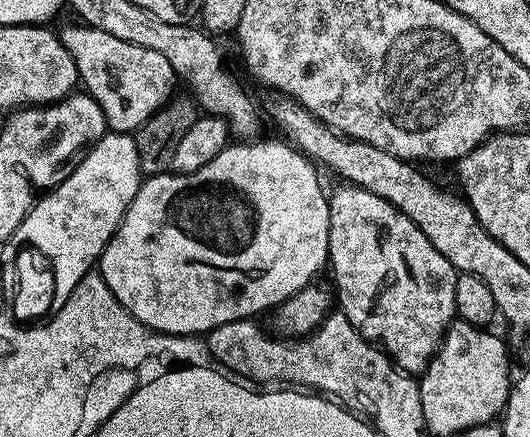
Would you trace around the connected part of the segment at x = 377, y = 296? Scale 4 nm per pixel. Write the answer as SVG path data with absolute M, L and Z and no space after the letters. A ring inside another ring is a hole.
M340 184L333 191L329 191L330 199L330 223L328 224L328 259L329 269L334 269L334 286L336 291L337 309L344 315L348 316L348 320L352 324L352 328L356 328L356 332L360 332L360 336L364 336L368 341L374 343L378 349L382 350L400 370L405 370L411 376L421 375L426 369L426 365L430 363L430 357L438 351L438 345L442 343L442 337L446 334L446 329L450 327L450 323L455 321L454 301L456 300L456 280L458 279L458 271L452 268L452 264L448 264L448 260L444 260L444 256L440 256L440 252L436 252L436 248L432 248L432 244L428 244L428 236L424 236L424 232L420 232L420 228L416 228L416 224L412 224L412 220L408 220L408 216L404 216L404 212L400 212L392 204L388 204L388 200L380 200L380 196L376 196L372 192L368 192L359 186L349 184Z

